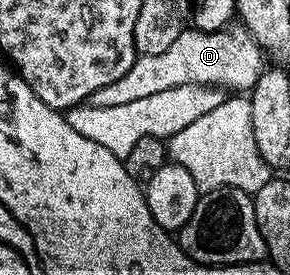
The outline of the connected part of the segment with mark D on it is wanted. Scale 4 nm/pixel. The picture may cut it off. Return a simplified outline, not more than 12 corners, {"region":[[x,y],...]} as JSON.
{"region":[[245,26],[187,28],[88,105],[183,84],[249,92],[263,52]]}

